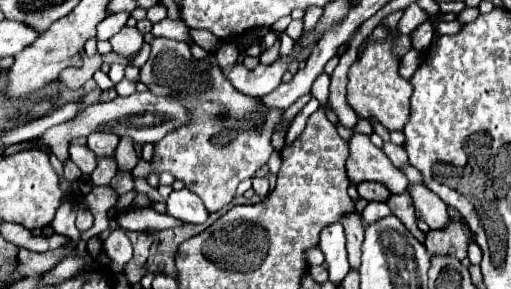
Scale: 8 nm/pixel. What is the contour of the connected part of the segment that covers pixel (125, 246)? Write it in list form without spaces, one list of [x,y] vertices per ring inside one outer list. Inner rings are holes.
[[[123,230],[111,232],[103,241],[103,249],[110,258],[110,269],[113,272],[123,272],[123,266],[133,257],[133,248]]]

